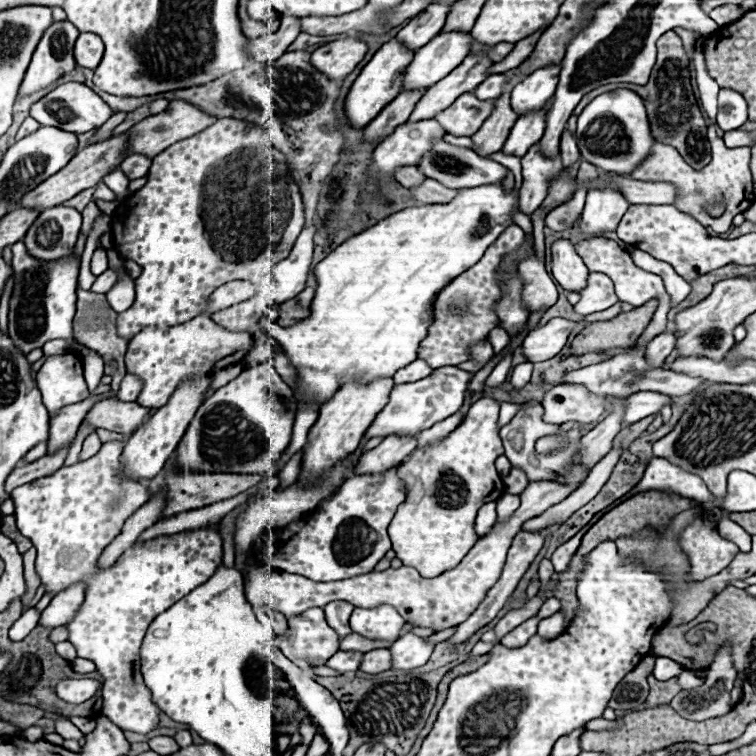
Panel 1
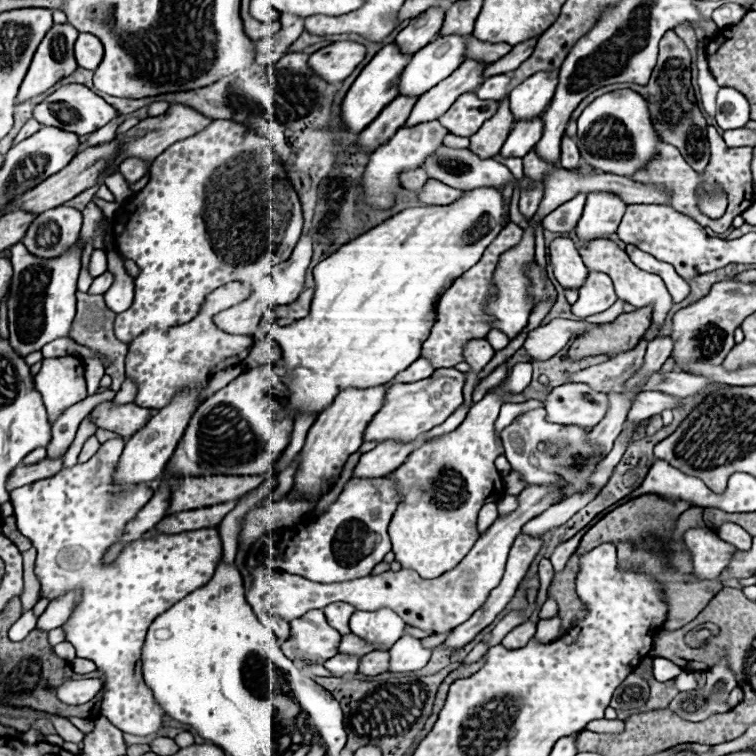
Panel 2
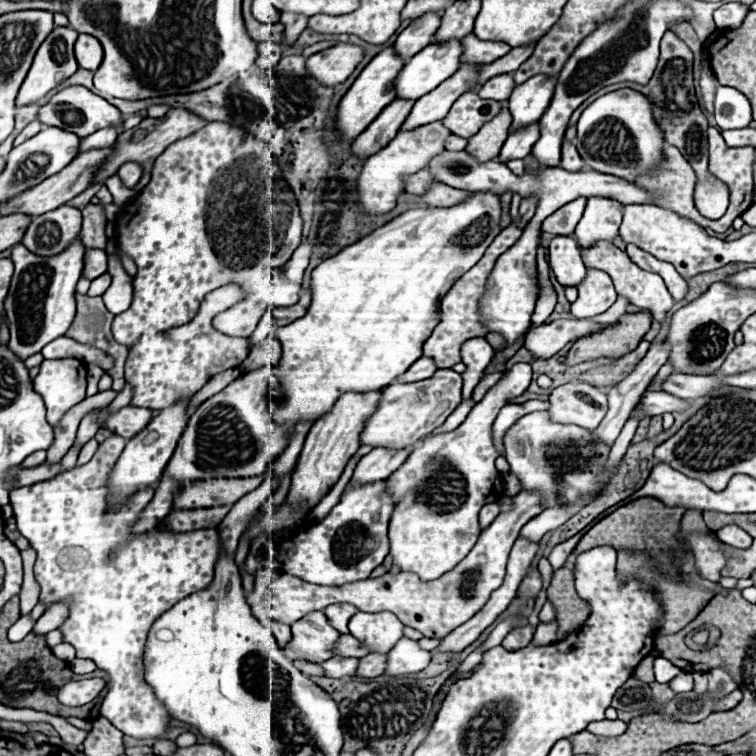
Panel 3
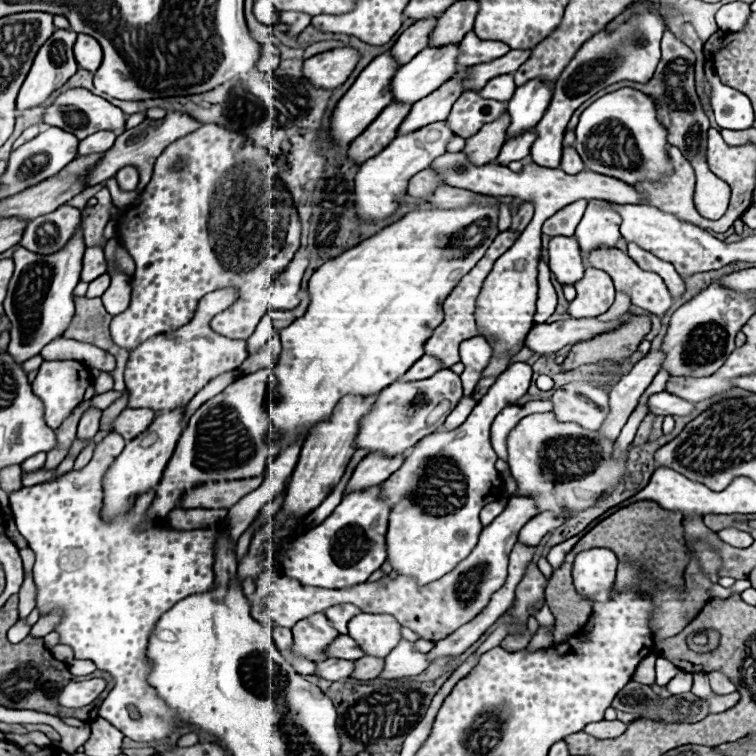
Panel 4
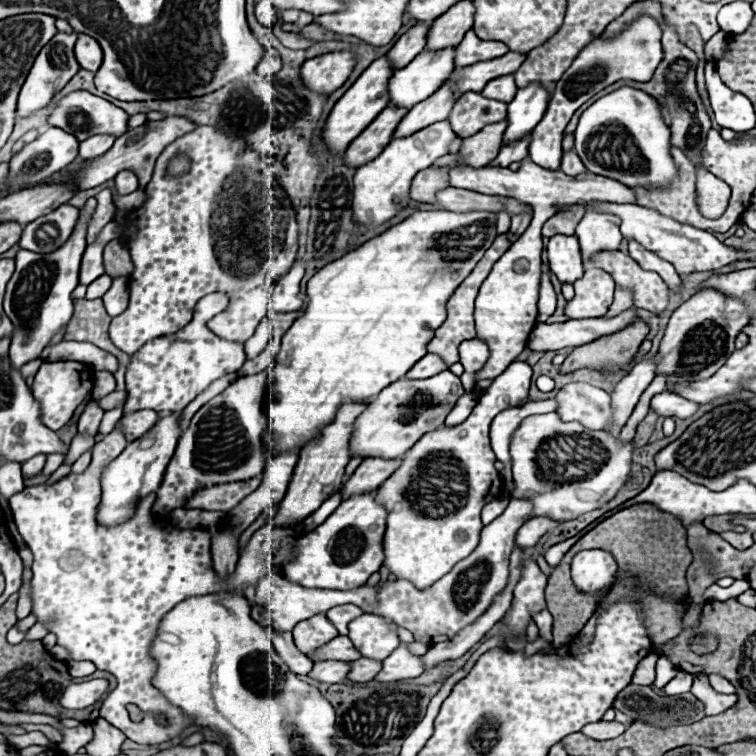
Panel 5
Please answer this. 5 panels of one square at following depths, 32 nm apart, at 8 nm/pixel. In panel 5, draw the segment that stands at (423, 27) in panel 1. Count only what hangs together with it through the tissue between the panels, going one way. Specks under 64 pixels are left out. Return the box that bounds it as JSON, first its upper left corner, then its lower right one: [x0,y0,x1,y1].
[388,22,432,70]

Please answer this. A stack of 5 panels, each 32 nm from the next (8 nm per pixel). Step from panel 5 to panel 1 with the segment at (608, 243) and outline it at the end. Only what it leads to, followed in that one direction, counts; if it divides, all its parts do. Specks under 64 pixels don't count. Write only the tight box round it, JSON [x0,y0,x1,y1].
[580,186,630,236]

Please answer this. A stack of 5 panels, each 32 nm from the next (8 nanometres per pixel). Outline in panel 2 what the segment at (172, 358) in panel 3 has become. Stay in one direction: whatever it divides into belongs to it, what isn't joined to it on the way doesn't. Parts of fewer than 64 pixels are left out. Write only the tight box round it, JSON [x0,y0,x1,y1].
[126,282,254,408]

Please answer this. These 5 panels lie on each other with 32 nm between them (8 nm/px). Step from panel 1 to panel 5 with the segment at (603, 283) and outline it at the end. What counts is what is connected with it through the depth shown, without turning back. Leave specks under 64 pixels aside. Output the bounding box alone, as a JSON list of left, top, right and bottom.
[566,268,614,320]

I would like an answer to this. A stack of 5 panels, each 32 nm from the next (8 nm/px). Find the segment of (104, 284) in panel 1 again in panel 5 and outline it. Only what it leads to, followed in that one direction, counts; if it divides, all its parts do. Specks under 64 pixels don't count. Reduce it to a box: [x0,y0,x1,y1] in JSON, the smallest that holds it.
[86,274,112,300]

